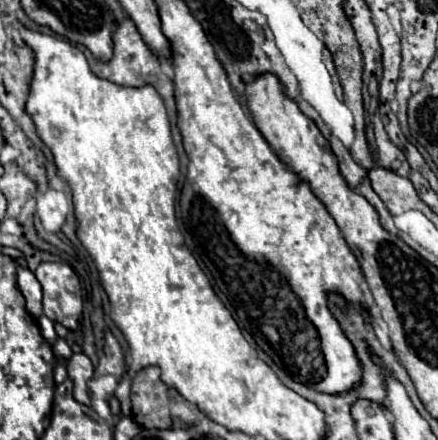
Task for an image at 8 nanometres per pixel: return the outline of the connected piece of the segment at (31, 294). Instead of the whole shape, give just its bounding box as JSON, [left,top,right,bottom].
[18,267,42,319]

